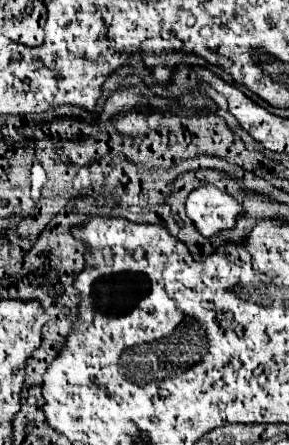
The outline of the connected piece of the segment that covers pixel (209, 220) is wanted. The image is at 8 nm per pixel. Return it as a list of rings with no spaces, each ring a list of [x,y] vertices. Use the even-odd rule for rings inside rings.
[[[213,184],[195,188],[187,198],[187,216],[203,238],[213,238],[223,230],[231,230],[245,212],[243,204]]]

